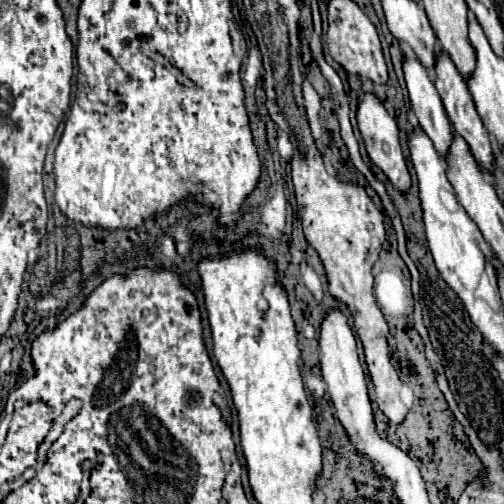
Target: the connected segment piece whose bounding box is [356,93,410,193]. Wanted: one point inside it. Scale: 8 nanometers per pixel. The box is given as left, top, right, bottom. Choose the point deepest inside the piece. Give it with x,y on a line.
379,131

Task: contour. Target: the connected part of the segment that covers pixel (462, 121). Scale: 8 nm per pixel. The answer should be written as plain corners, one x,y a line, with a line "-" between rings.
438,51
438,57
436,57
436,65
434,65
434,85
442,97
442,103
446,107
446,113
450,117
450,123
454,127
454,131
458,135
462,135
466,139
466,143
470,145
470,151
472,155
478,159
480,167
486,169
486,171
492,171
492,163
494,163
494,157
492,157
492,143
490,143
490,137
482,125
482,119
480,115
476,113
476,107
472,103
472,95
466,87
466,81
464,77
460,75
460,71
456,69
456,65
452,63
452,59
444,53
444,51

